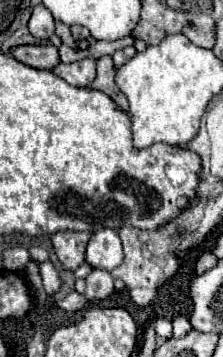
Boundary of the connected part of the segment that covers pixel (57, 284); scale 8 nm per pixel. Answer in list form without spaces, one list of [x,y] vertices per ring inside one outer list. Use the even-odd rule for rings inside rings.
[[[50,260],[48,262],[42,262],[40,264],[40,274],[42,274],[42,282],[46,286],[46,292],[50,296],[54,296],[62,288],[62,278],[60,278],[56,266]]]

